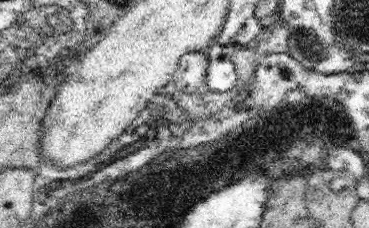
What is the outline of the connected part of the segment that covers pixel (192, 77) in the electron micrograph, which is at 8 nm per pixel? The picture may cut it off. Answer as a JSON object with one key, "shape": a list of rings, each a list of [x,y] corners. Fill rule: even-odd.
{"shape":[[[188,52],[179,58],[178,68],[173,74],[172,82],[177,90],[188,93],[206,93],[206,72],[209,55],[207,52]]]}

